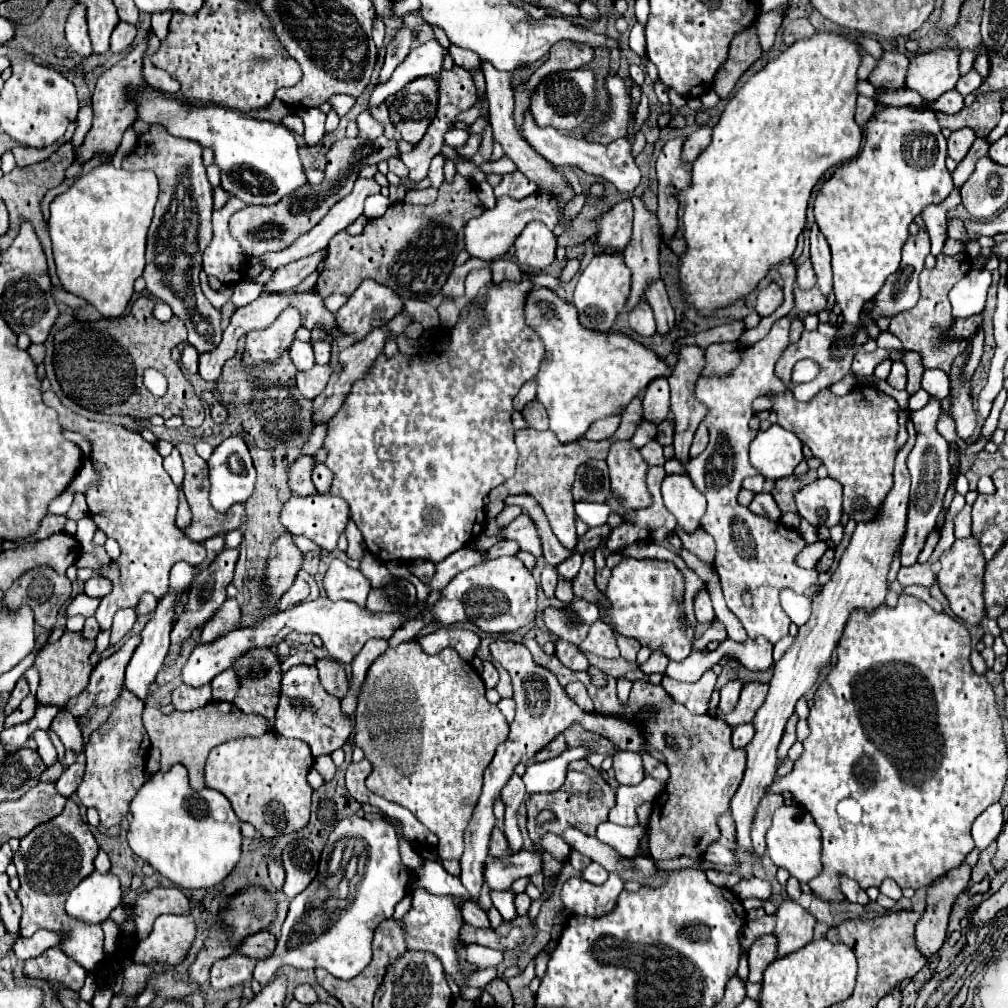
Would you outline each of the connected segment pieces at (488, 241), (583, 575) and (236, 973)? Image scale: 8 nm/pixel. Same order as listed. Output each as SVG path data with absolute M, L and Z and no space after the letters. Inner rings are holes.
M536 192L522 200L502 196L496 200L496 206L492 210L484 210L482 216L472 218L466 224L466 250L470 252L470 256L486 260L486 262L490 262L498 256L504 256L510 250L510 246L514 244L514 240L520 236L520 232L526 228L528 222L538 220L538 222L544 222L550 230L554 230L554 226L560 222L558 210L560 210L560 202L554 194Z
M584 552L582 554L582 568L578 572L578 578L574 578L572 586L574 586L574 594L588 600L588 602L594 602L594 600L602 600L602 594L598 592L596 584L594 584L594 558L590 552Z
M230 954L228 958L216 960L210 970L210 984L214 988L230 988L236 984L244 984L252 980L256 960L242 956L242 954Z

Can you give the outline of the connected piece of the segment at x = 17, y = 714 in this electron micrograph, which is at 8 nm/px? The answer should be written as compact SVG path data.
M28 694L28 696L21 702L19 707L5 719L5 728L23 723L30 720L36 711L36 696Z

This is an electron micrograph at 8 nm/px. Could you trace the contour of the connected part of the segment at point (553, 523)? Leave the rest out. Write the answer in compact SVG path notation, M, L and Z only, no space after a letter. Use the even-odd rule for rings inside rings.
M634 398L628 404L628 408L624 410L622 422L620 422L620 428L616 430L616 434L612 438L604 438L602 442L588 442L588 440L580 438L580 440L570 442L570 444L560 444L550 430L546 430L546 432L538 432L532 428L518 430L516 432L516 446L518 446L518 464L520 466L510 480L506 480L504 484L496 486L496 490L490 492L490 500L504 500L509 495L526 494L526 492L532 494L538 500L538 504L544 508L548 522L550 522L550 528L556 534L556 538L562 542L562 546L572 550L572 546L576 542L572 482L574 482L574 474L576 474L578 466L591 459L605 460L610 444L616 440L630 440L642 422L644 422L642 400Z

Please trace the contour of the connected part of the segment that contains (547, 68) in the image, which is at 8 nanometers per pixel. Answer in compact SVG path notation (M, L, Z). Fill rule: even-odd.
M561 40L550 50L550 58L530 76L528 84L524 88L532 94L534 88L540 84L540 80L548 74L560 72L560 70L574 70L586 66L594 58L594 48L584 43L573 43L570 40Z

